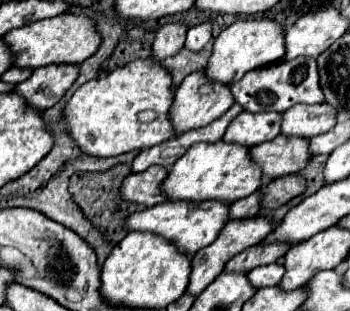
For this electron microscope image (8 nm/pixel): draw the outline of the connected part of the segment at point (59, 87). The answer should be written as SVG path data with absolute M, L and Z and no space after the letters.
M52 64L36 68L34 74L26 80L16 84L16 92L22 94L30 106L36 110L52 108L74 84L78 78L76 64Z

